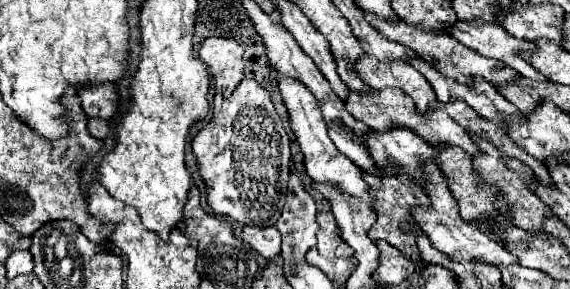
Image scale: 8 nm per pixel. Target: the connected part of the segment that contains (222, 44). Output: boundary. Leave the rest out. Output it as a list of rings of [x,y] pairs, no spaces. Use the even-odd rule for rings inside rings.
[[[207,38],[201,44],[201,60],[215,80],[215,90],[229,96],[243,80],[243,48],[233,38]]]

